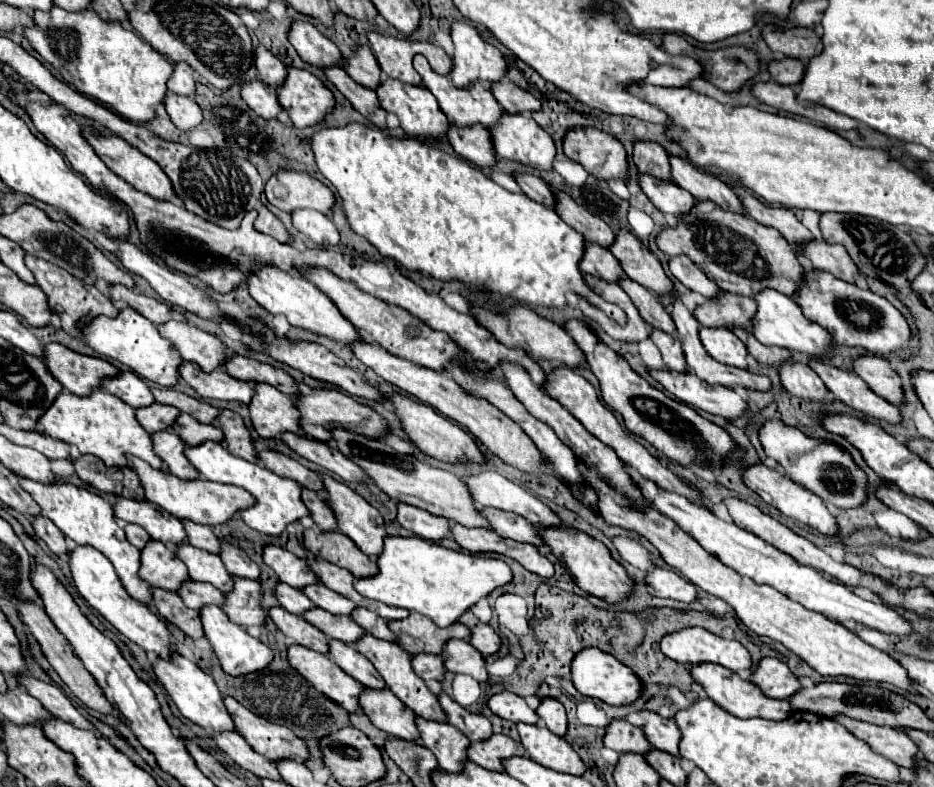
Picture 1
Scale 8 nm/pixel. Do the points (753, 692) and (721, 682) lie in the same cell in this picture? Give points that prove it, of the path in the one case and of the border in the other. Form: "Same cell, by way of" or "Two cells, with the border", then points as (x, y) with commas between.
Same cell, by way of (739, 695)

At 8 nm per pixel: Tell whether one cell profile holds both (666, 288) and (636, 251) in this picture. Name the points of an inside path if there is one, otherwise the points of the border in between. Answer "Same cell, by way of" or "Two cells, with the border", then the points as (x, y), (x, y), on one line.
Same cell, by way of (647, 270)

